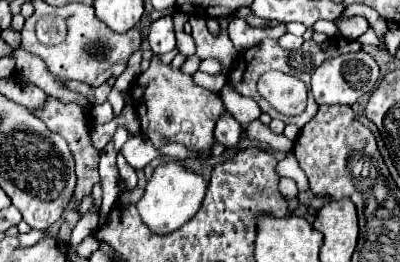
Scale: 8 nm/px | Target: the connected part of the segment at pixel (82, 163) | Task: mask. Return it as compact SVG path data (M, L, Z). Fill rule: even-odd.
M46 96L44 106L42 106L42 108L34 108L32 112L34 112L52 132L60 134L60 136L68 142L68 146L70 146L70 152L72 152L72 156L74 156L74 160L76 160L76 174L78 174L78 182L76 182L76 190L74 190L74 198L72 198L72 200L74 200L74 212L80 212L80 202L82 202L86 196L90 196L94 184L100 182L100 176L98 176L98 170L96 170L100 152L94 148L92 140L90 140L92 120L90 120L90 116L86 116L84 106L74 104L74 102L64 104L64 102L60 102L58 98L52 98L52 96Z

